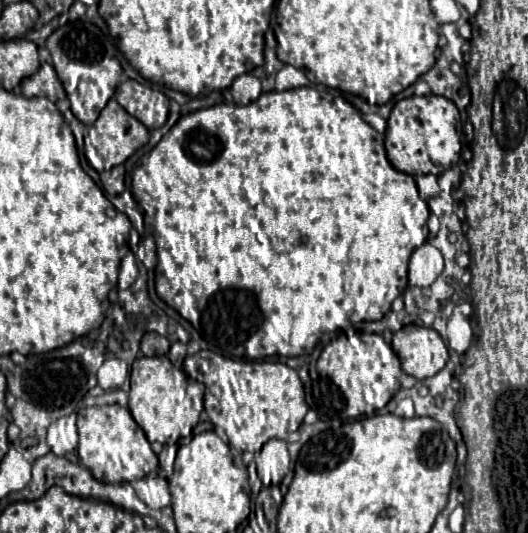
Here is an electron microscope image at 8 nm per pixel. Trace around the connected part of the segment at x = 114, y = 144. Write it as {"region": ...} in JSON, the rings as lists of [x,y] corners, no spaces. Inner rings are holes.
{"region":[[[114,98],[106,104],[98,120],[90,127],[84,138],[84,153],[89,164],[98,172],[110,170],[130,158],[138,148],[148,142],[148,130],[142,122],[130,116]]]}

